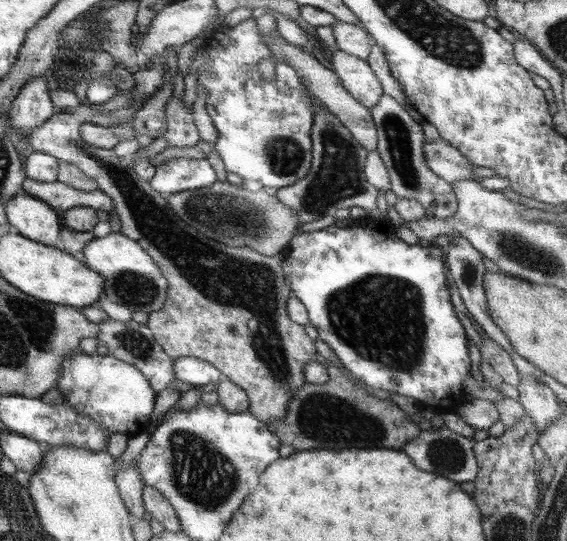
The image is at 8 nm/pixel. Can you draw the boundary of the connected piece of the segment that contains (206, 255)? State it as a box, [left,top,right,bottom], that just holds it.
[28,109,316,424]

